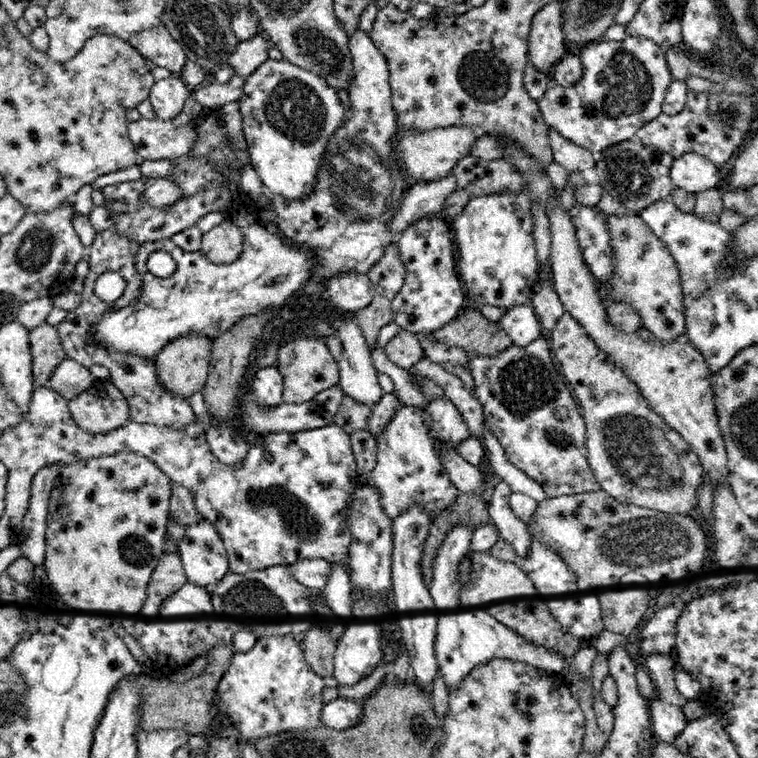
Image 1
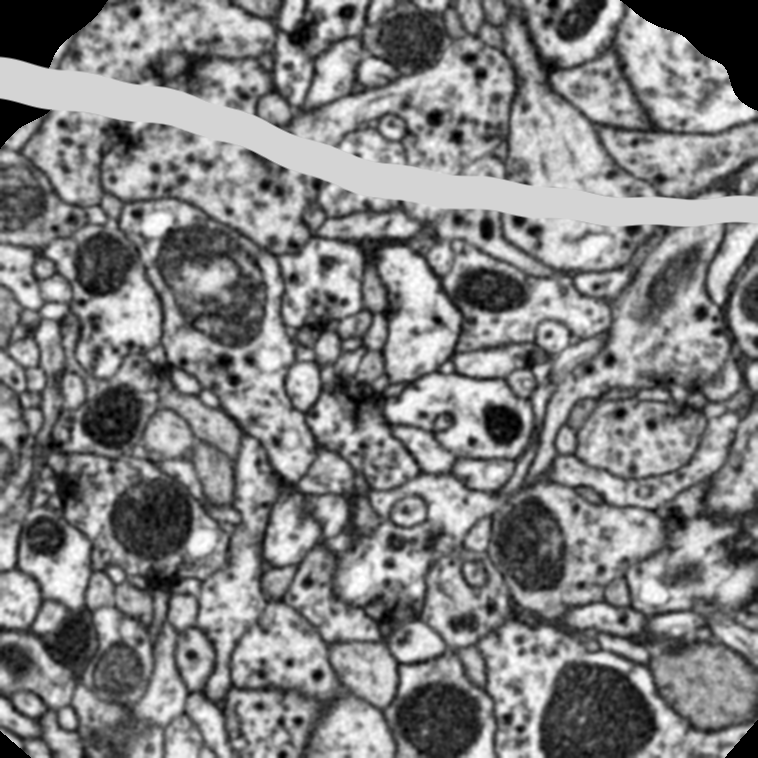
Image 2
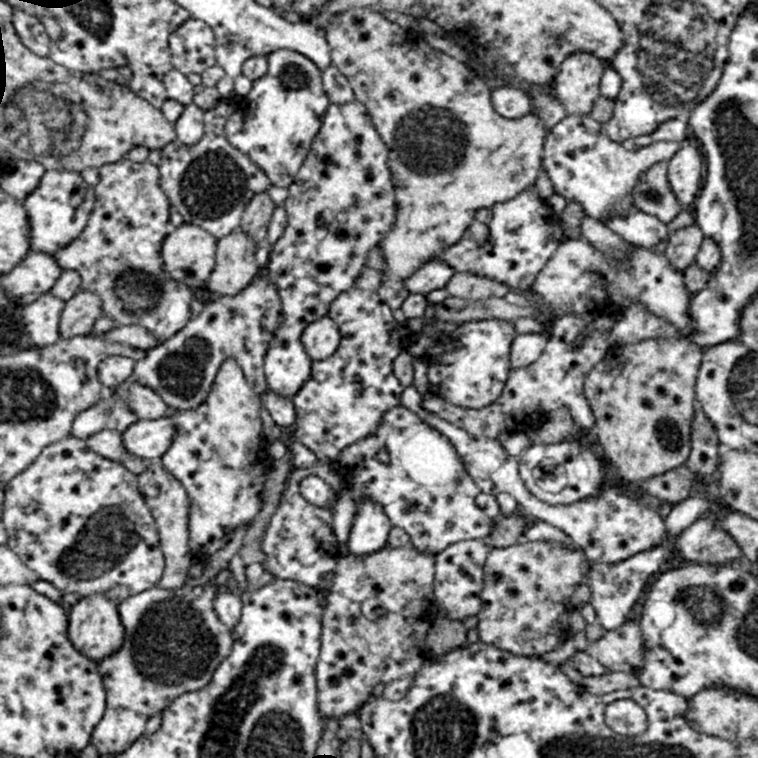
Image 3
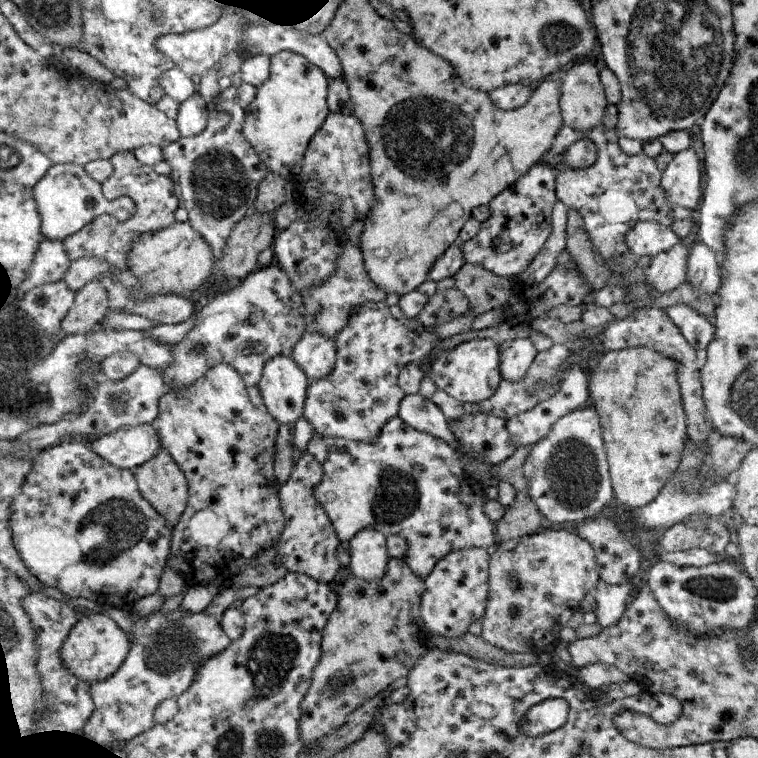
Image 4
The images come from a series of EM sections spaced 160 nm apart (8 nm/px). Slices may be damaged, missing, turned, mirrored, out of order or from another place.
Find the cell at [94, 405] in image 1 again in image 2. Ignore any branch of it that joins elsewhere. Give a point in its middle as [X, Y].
[196, 657]

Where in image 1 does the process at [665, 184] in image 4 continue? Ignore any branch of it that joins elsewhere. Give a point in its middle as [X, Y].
[691, 173]

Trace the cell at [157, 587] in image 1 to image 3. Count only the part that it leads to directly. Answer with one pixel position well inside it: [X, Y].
[170, 508]

